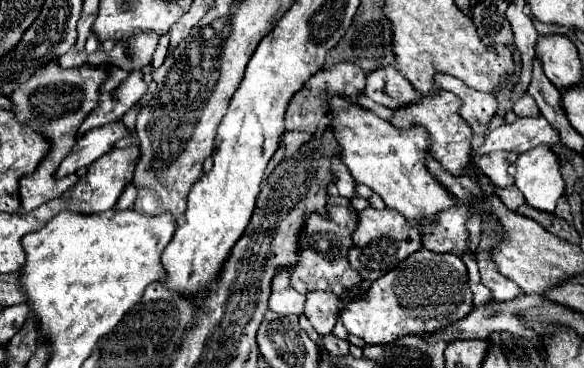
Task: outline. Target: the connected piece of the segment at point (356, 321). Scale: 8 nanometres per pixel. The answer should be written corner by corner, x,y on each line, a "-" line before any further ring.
419,249
393,271
373,281
363,297
347,303
341,321
351,335
361,337
369,345
383,345
399,335
429,333
445,327
451,321
463,319
471,309
473,293
467,285
467,267
461,257

